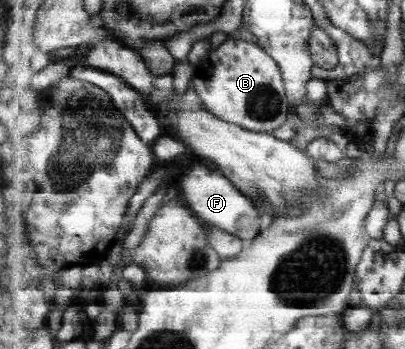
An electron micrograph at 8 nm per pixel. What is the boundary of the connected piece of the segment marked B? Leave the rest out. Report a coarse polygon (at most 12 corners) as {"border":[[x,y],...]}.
{"border":[[227,40],[190,86],[227,122],[273,133],[291,113],[283,71]]}

